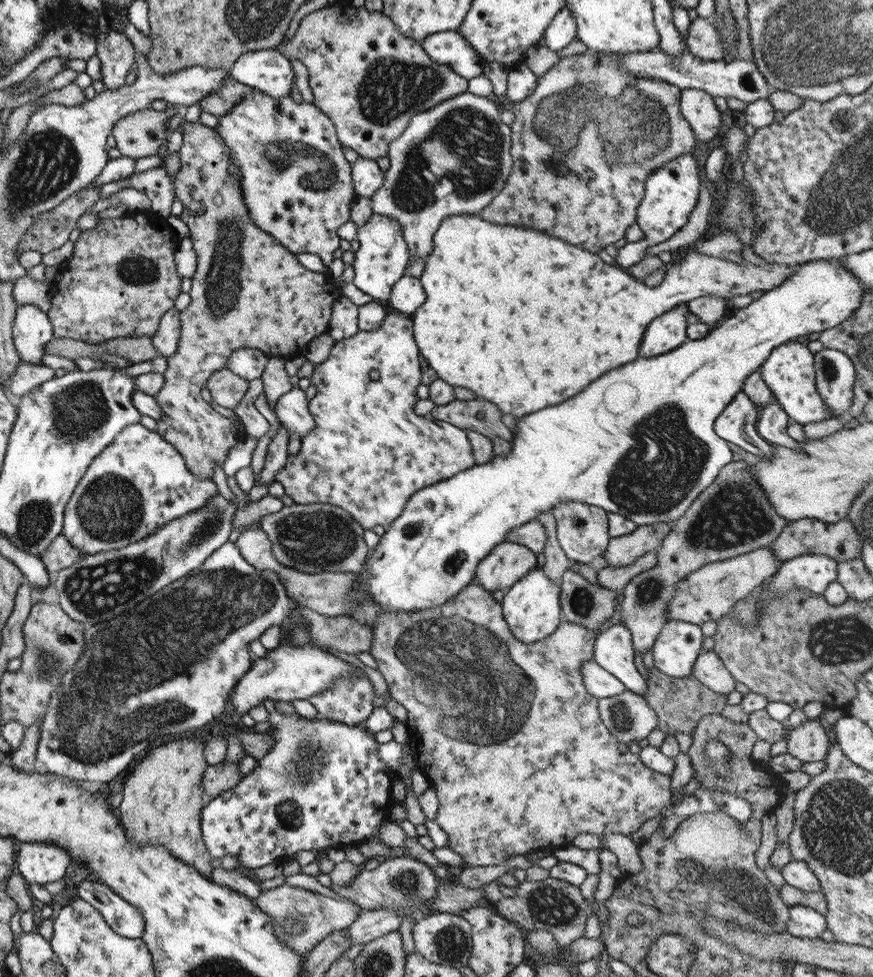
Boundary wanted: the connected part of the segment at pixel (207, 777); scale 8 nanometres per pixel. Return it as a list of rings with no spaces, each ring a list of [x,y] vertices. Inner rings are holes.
[[[222,761],[220,764],[206,767],[203,774],[203,794],[206,802],[216,798],[221,792],[234,788],[244,775],[238,770],[237,762]]]

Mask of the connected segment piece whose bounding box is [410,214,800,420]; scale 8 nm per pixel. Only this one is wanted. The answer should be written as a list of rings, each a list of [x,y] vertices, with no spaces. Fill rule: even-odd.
[[[457,214],[444,218],[434,234],[431,254],[424,259],[425,268],[420,279],[426,293],[426,300],[420,308],[416,309],[416,312],[410,315],[413,335],[420,354],[426,358],[430,368],[437,372],[440,379],[445,380],[452,386],[470,389],[477,398],[497,404],[502,414],[512,414],[516,420],[531,412],[564,402],[566,398],[582,392],[592,380],[596,380],[602,374],[607,373],[608,370],[618,368],[637,359],[641,340],[648,325],[657,316],[674,309],[677,305],[689,303],[691,300],[707,295],[724,298],[730,303],[734,296],[740,294],[752,294],[752,292],[758,292],[758,290],[764,290],[764,292],[772,290],[786,282],[800,265],[798,263],[790,266],[778,263],[755,265],[746,261],[737,264],[730,262],[730,260],[722,260],[722,258],[714,258],[714,256],[699,254],[694,250],[687,250],[681,262],[670,264],[665,268],[665,277],[662,283],[659,286],[650,287],[643,283],[643,280],[638,280],[629,275],[624,268],[602,261],[596,253],[587,252],[578,248],[578,246],[572,246],[572,244],[568,244],[568,241],[565,242],[565,240],[549,236],[544,231],[511,224],[492,224],[480,215],[473,214]]]

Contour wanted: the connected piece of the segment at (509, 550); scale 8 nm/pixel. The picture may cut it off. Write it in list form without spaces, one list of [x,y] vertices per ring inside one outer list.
[[[504,541],[480,561],[475,581],[491,593],[508,590],[534,568],[536,555],[524,545]]]

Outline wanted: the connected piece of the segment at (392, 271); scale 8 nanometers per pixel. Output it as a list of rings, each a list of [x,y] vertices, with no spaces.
[[[373,214],[364,226],[358,228],[357,239],[360,246],[354,254],[354,286],[369,294],[374,301],[389,300],[392,287],[406,274],[411,258],[400,223],[389,216]]]

